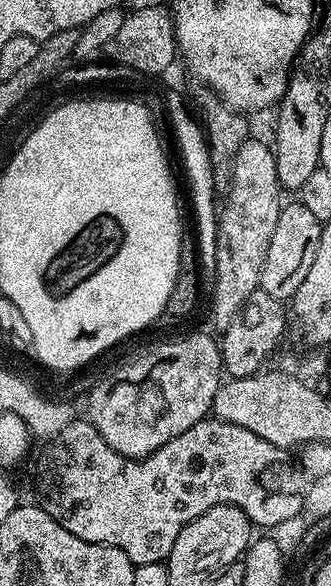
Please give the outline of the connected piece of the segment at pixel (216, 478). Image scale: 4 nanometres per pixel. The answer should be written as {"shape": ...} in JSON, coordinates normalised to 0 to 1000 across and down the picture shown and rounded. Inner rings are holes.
{"shape":[[[647,712],[610,715],[604,722],[583,725],[583,732],[559,732],[559,739],[547,739],[547,746],[523,746],[523,753],[486,759],[486,766],[474,766],[456,776],[441,776],[435,783],[381,783],[375,776],[356,776],[260,713],[218,713],[215,720],[199,722],[169,742],[151,744],[145,756],[154,758],[133,766],[130,778],[118,783],[118,812],[106,817],[109,828],[118,829],[121,853],[115,852],[115,857],[130,872],[148,875],[148,882],[160,882],[160,889],[172,889],[187,899],[208,903],[208,910],[221,910],[221,916],[245,916],[245,923],[269,923],[272,927],[323,927],[332,933],[366,937],[366,944],[378,944],[378,951],[390,951],[390,957],[411,964],[450,964],[453,961],[502,957],[523,937],[523,923],[535,923],[535,910],[547,910],[547,903],[559,896],[571,896],[571,889],[607,882],[607,875],[619,875],[656,862],[704,862],[716,869],[728,869],[740,875],[740,882],[752,882],[752,889],[773,901],[843,899],[852,892],[897,884],[903,870],[915,872],[921,865],[918,853],[906,846],[864,845],[855,838],[804,838],[792,821],[782,819],[795,811],[795,802],[828,787],[831,776],[837,776],[834,763],[813,753],[752,739],[752,732],[686,722],[674,715]]]}

